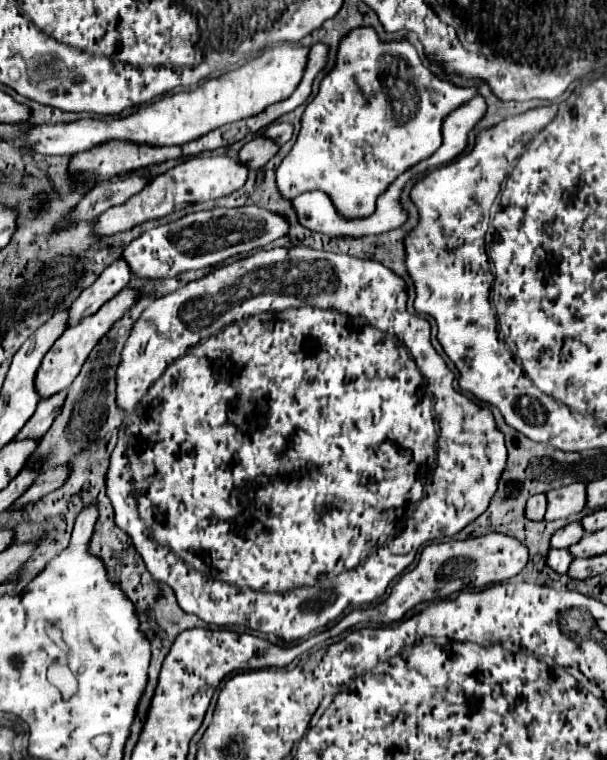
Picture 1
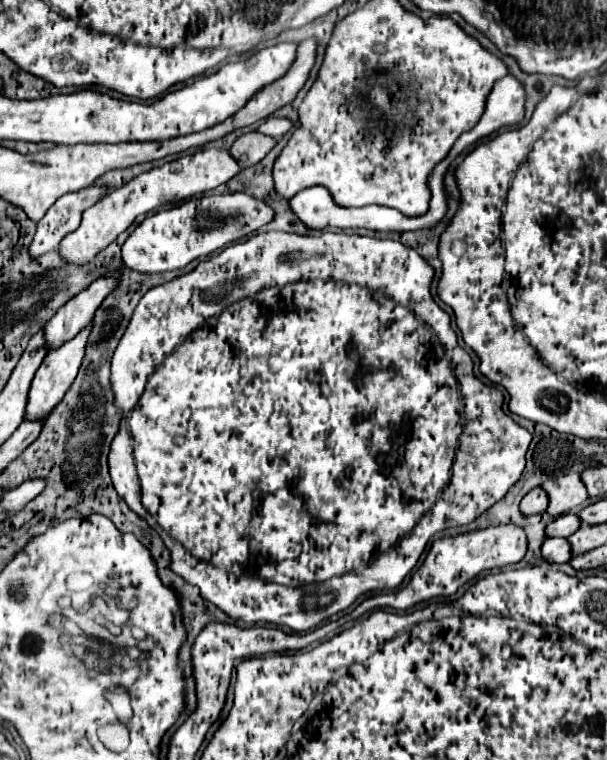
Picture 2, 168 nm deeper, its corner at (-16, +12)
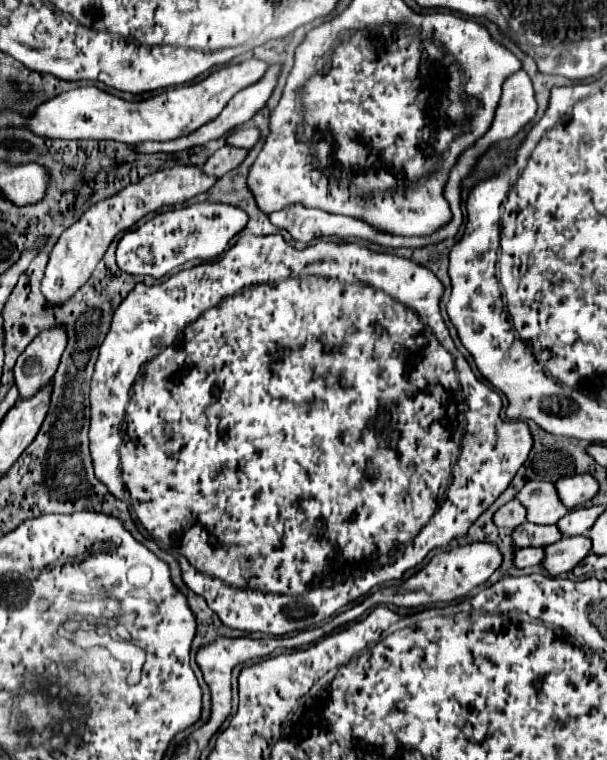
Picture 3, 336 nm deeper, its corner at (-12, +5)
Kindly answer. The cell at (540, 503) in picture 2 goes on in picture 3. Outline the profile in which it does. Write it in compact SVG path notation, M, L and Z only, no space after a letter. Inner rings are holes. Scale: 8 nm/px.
M512 499L506 505L502 505L498 509L498 513L494 515L494 523L498 527L506 527L506 529L514 529L514 527L518 527L524 521L526 521L526 511L524 511L522 505L516 503L516 499Z

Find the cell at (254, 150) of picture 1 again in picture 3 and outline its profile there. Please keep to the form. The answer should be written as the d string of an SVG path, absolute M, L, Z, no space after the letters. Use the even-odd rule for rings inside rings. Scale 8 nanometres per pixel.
M224 145L222 149L218 149L218 151L202 165L202 171L204 171L206 175L210 175L210 177L222 177L222 175L226 175L230 169L234 169L236 165L240 165L244 157L246 157L246 149Z

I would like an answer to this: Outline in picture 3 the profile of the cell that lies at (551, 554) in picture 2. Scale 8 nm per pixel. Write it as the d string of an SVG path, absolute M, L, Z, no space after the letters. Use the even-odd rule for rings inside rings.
M524 547L524 549L516 549L514 553L514 567L524 569L530 565L540 565L544 559L544 551L542 549L532 549L532 547Z

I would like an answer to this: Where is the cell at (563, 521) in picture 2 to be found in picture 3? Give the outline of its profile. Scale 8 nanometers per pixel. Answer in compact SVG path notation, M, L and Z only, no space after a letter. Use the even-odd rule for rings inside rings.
M520 523L512 531L512 541L516 547L546 547L558 541L562 535L556 525L534 525L534 523Z

